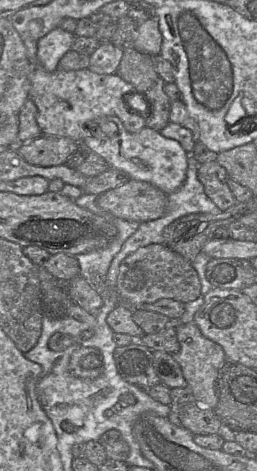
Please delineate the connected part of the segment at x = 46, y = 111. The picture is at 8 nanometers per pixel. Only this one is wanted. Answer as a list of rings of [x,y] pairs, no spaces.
[[[31,37],[21,38],[30,61],[29,99],[37,107],[36,121],[44,135],[67,137],[81,144],[85,137],[91,136],[91,131],[86,127],[87,122],[100,116],[118,117],[130,133],[136,133],[146,127],[145,116],[140,113],[140,103],[132,110],[127,105],[127,98],[136,97],[135,87],[117,73],[97,74],[88,68],[74,71],[57,69],[48,72],[37,61],[38,41]]]

